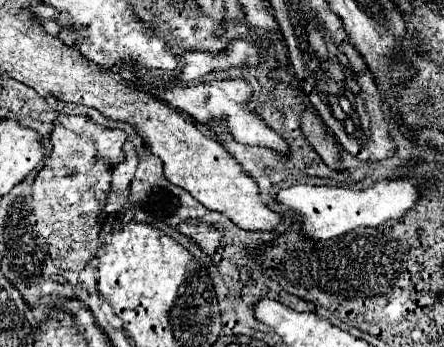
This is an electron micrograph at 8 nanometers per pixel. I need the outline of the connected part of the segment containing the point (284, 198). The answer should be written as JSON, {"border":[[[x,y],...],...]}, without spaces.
{"border":[[[395,179],[395,181],[379,181],[377,185],[357,191],[353,187],[311,187],[297,185],[289,189],[281,189],[277,193],[279,203],[297,211],[303,221],[303,231],[311,239],[333,239],[341,233],[353,231],[357,227],[377,227],[387,219],[399,219],[407,209],[415,205],[421,189],[415,185],[415,179]]]}

